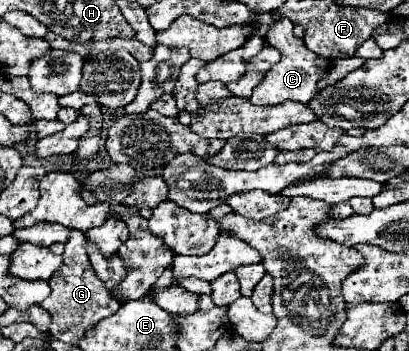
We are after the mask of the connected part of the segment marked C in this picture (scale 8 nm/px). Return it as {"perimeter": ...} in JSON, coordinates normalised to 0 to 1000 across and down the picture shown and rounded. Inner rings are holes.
{"perimeter":[[[685,51],[665,80],[660,91],[650,97],[650,114],[660,131],[670,131],[689,165],[685,177],[645,217],[645,228],[631,239],[631,251],[621,251],[616,274],[611,274],[611,291],[616,296],[631,296],[631,302],[670,302],[670,296],[685,296],[694,285],[724,285],[724,291],[753,291],[763,285],[763,274],[778,268],[778,245],[773,234],[787,222],[787,211],[807,194],[807,177],[792,171],[787,160],[773,160],[748,125],[738,108],[724,108],[714,97],[714,80],[719,68],[704,57],[704,51]]]}

